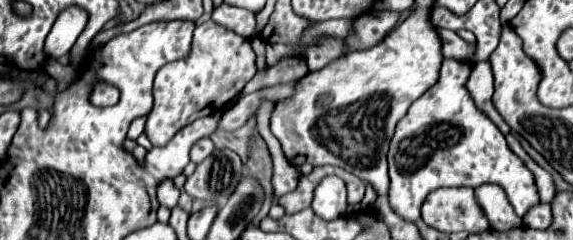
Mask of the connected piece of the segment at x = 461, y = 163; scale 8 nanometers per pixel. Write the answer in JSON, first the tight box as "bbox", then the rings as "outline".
{"bbox":[388,58,540,224],"outline":[[[444,58],[438,82],[428,92],[424,92],[424,96],[414,100],[412,106],[408,108],[406,116],[396,124],[396,132],[390,142],[390,152],[388,152],[388,166],[390,166],[390,194],[388,196],[390,196],[392,210],[406,222],[414,224],[416,220],[420,220],[420,208],[422,208],[426,196],[432,190],[442,188],[442,186],[476,188],[480,184],[490,184],[490,182],[500,184],[506,190],[510,204],[514,206],[514,212],[520,218],[526,214],[528,208],[532,208],[534,204],[540,202],[532,172],[508,148],[506,138],[496,128],[496,124],[492,124],[492,120],[488,120],[488,116],[484,116],[484,112],[480,112],[476,108],[476,104],[472,102],[472,98],[466,90],[470,70],[472,70],[470,62],[458,62],[458,60]]]}

